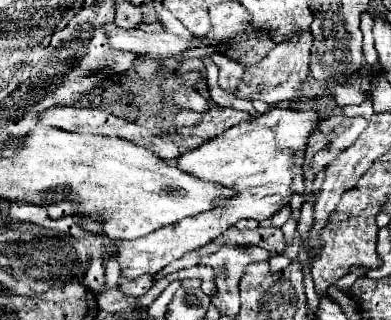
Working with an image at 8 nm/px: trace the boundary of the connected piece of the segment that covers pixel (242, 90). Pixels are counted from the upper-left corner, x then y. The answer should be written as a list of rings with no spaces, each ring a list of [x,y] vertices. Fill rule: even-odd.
[[[304,32],[294,36],[292,40],[280,42],[268,56],[266,60],[258,62],[256,66],[250,66],[244,70],[244,78],[238,86],[238,96],[248,98],[248,100],[262,100],[270,106],[276,106],[286,100],[294,100],[302,86],[308,82],[310,72],[308,72],[308,62],[310,62],[310,46],[312,46],[312,34]]]

